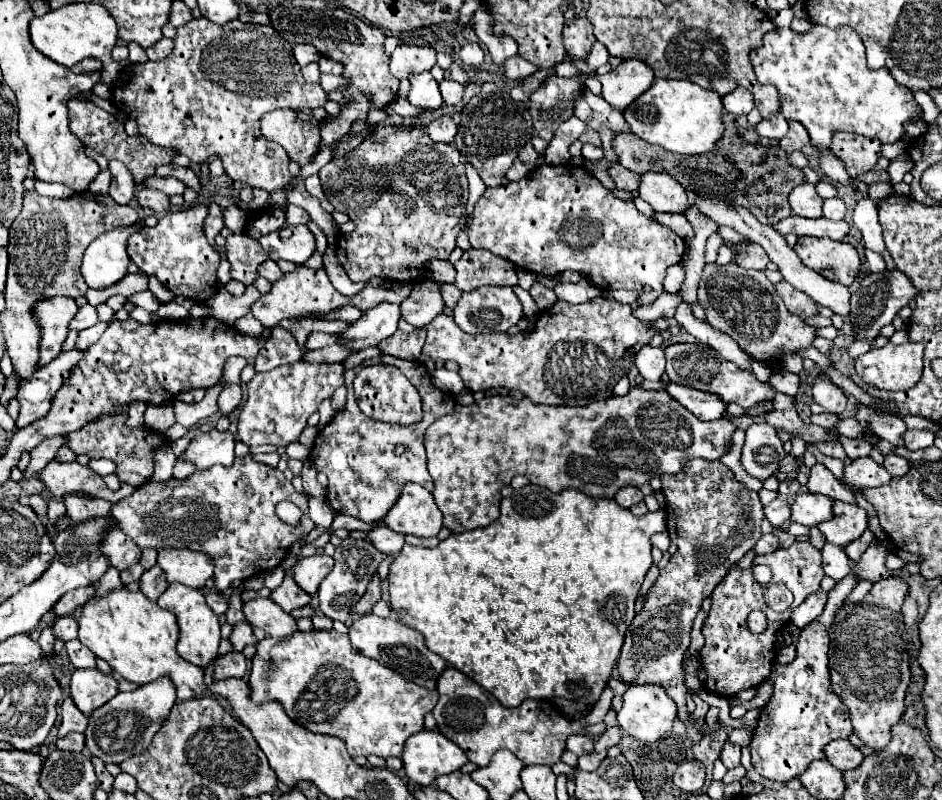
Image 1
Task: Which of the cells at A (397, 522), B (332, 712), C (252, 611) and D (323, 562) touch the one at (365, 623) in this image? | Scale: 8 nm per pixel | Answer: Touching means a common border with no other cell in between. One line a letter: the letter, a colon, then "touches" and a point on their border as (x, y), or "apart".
A: apart
B: touches (387, 666)
C: apart
D: apart

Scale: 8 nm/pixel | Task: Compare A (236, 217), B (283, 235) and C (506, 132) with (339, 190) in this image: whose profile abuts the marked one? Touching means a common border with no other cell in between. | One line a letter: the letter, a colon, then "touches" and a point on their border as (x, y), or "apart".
A: apart
B: apart
C: touches (459, 151)

